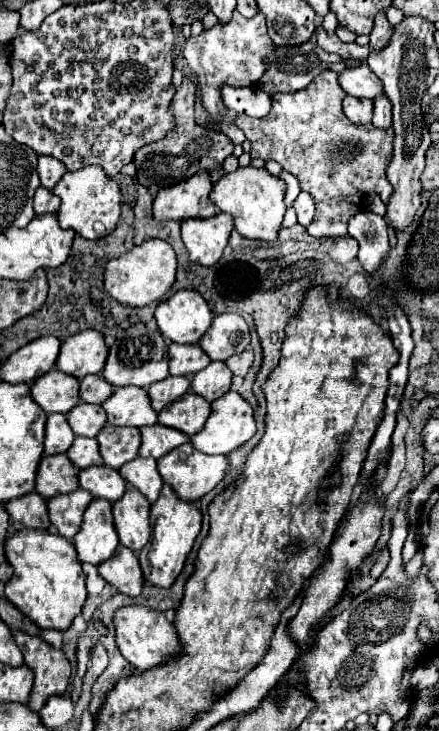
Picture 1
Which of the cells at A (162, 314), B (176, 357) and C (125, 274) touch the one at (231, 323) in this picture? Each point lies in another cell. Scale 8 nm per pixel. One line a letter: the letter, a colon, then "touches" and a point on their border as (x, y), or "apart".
A: touches (206, 330)
B: touches (204, 352)
C: apart

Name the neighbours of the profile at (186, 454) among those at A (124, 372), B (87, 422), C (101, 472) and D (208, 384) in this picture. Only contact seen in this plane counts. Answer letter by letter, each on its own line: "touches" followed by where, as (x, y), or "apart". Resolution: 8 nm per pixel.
A: apart
B: apart
C: apart
D: apart

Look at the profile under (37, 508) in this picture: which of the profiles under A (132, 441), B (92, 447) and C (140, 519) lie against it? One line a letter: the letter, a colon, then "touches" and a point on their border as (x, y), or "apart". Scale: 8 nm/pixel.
A: apart
B: apart
C: apart

